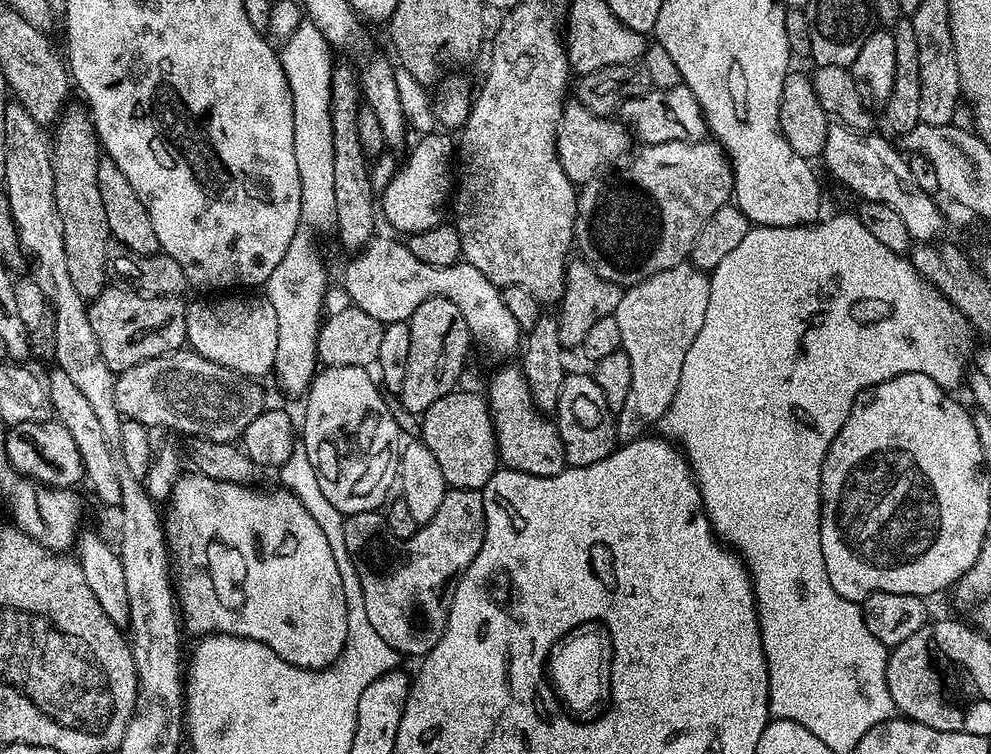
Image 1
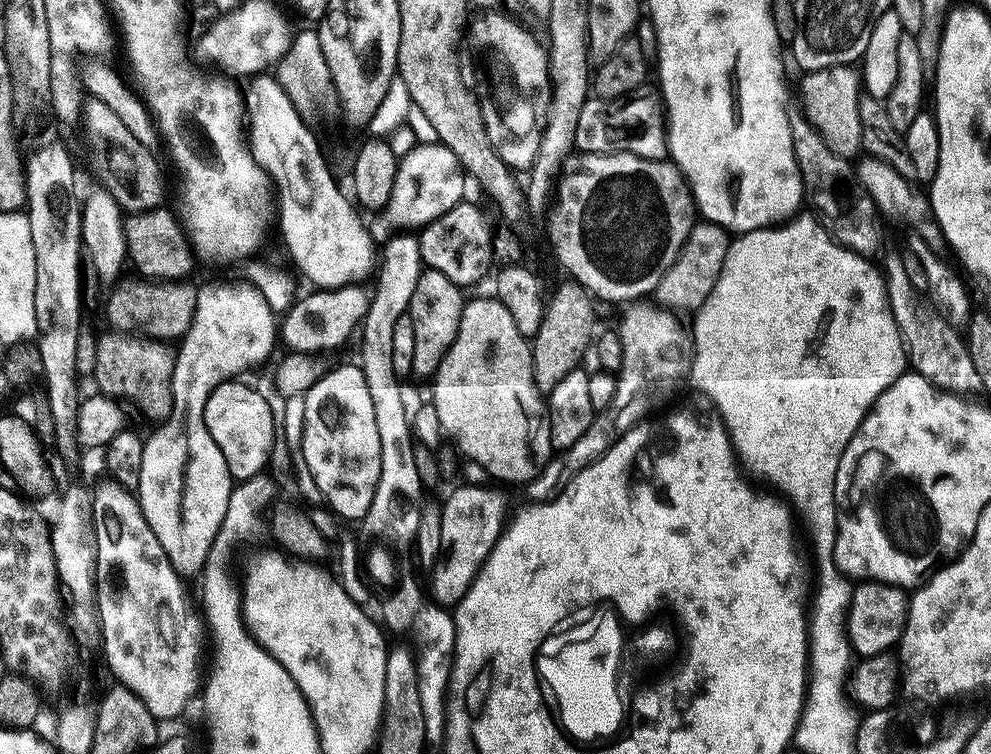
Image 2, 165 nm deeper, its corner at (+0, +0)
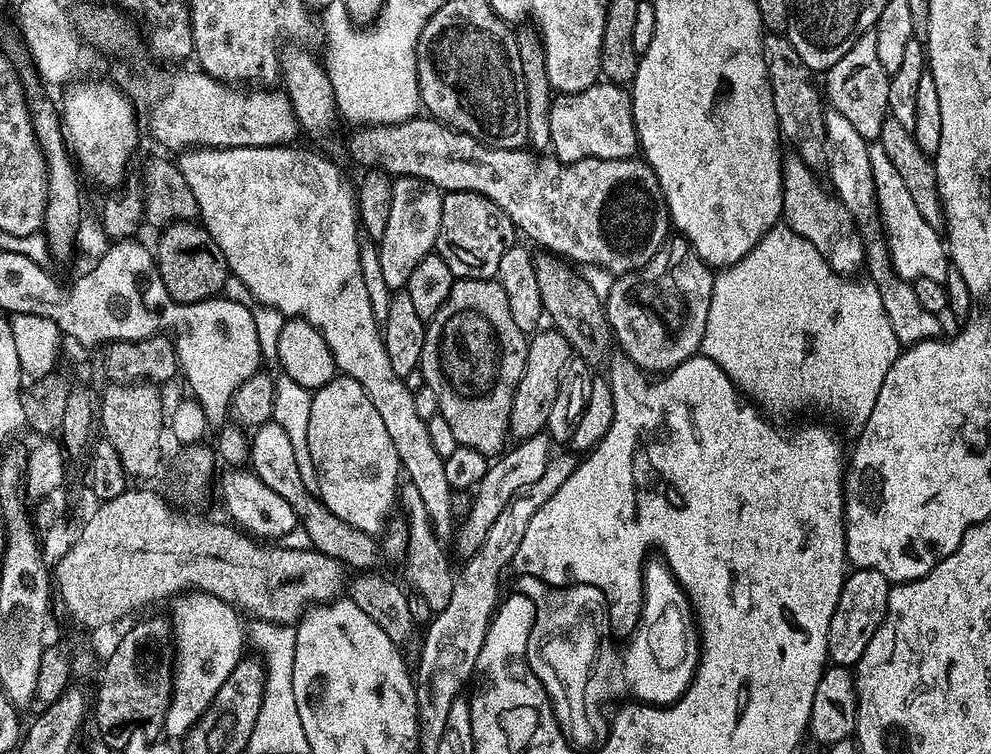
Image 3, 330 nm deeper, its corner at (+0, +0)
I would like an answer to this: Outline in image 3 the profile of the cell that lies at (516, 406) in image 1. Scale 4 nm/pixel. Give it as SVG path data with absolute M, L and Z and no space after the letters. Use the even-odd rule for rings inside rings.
M457 279L446 302L442 302L440 309L432 315L431 320L427 321L424 339L420 342L418 369L419 375L424 375L424 380L428 383L437 406L440 407L437 408L438 415L450 426L457 445L476 450L487 458L495 457L505 447L504 439L507 441L510 436L508 431L510 406L516 382L524 369L527 353L528 340L525 333L514 326L506 294L500 284L495 279Z

